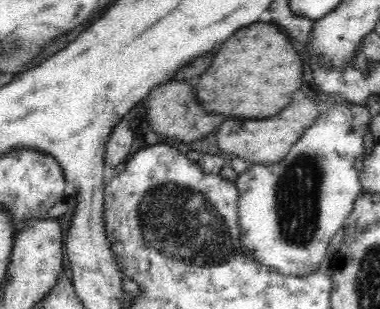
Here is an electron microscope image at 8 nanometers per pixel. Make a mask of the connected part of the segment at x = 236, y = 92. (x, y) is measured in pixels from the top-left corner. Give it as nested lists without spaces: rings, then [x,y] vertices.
[[[253,23],[245,29],[239,29],[225,41],[223,49],[215,55],[213,65],[199,77],[199,83],[195,83],[195,89],[201,107],[209,113],[219,113],[225,117],[243,115],[247,119],[269,119],[269,115],[277,115],[277,111],[283,111],[289,105],[289,99],[293,99],[293,93],[301,89],[301,83],[303,61],[287,37],[271,23]]]

